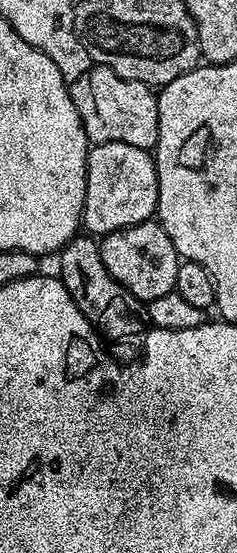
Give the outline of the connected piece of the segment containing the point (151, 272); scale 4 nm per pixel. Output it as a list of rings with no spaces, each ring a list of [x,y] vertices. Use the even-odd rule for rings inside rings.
[[[149,220],[103,235],[100,255],[102,264],[106,264],[106,272],[110,272],[110,276],[114,276],[114,280],[118,280],[118,284],[131,297],[140,299],[141,303],[153,302],[158,300],[158,296],[166,296],[176,289],[176,277],[182,259],[176,253],[174,244],[170,244],[170,236],[166,236],[159,221]]]

